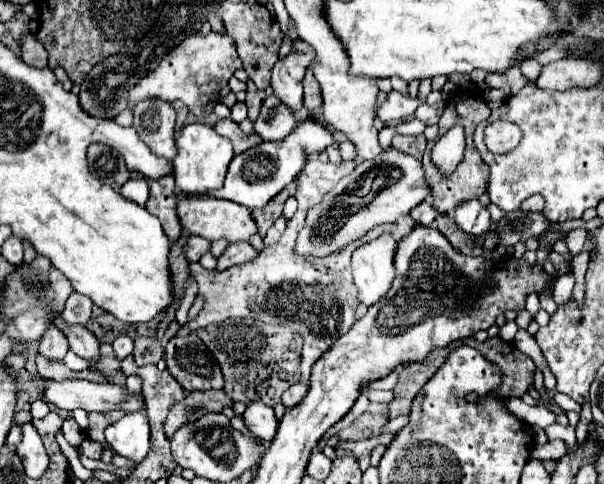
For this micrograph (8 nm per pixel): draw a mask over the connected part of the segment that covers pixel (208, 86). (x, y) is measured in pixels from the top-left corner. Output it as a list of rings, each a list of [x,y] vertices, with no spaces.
[[[211,32],[209,36],[199,36],[193,34],[185,38],[163,62],[147,74],[141,82],[131,88],[131,94],[127,98],[127,108],[137,106],[143,100],[163,100],[163,102],[175,102],[181,100],[197,118],[207,116],[213,112],[215,104],[219,102],[219,92],[221,88],[227,86],[229,78],[235,74],[235,70],[241,68],[241,60],[235,50],[235,42],[227,34],[215,34]]]

